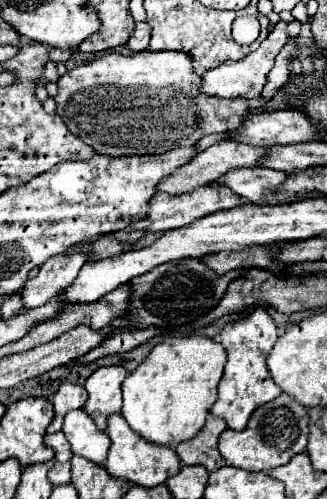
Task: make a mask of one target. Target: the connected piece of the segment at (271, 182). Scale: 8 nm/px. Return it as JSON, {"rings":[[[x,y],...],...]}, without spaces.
{"rings":[[[263,166],[253,168],[237,168],[229,170],[225,178],[217,178],[213,186],[229,186],[237,196],[243,196],[251,202],[277,202],[275,188],[285,182],[287,174],[281,170],[271,170]]]}

